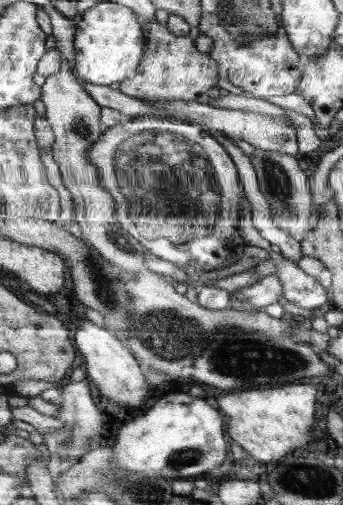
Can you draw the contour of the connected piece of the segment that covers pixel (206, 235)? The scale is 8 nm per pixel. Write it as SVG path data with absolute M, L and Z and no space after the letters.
M150 115L134 119L123 118L115 126L106 129L104 135L100 137L98 143L88 153L88 159L90 159L90 163L94 163L94 167L98 168L102 187L116 199L116 211L119 214L119 220L124 224L124 228L128 229L130 235L136 235L136 239L144 239L146 247L150 251L154 251L157 257L172 263L178 263L178 266L192 265L198 269L213 267L220 267L221 269L231 258L231 243L236 239L236 235L240 237L241 196L246 198L246 193L240 180L240 171L235 161L232 160L227 148L209 130L205 130L200 124L171 119L170 117Z

